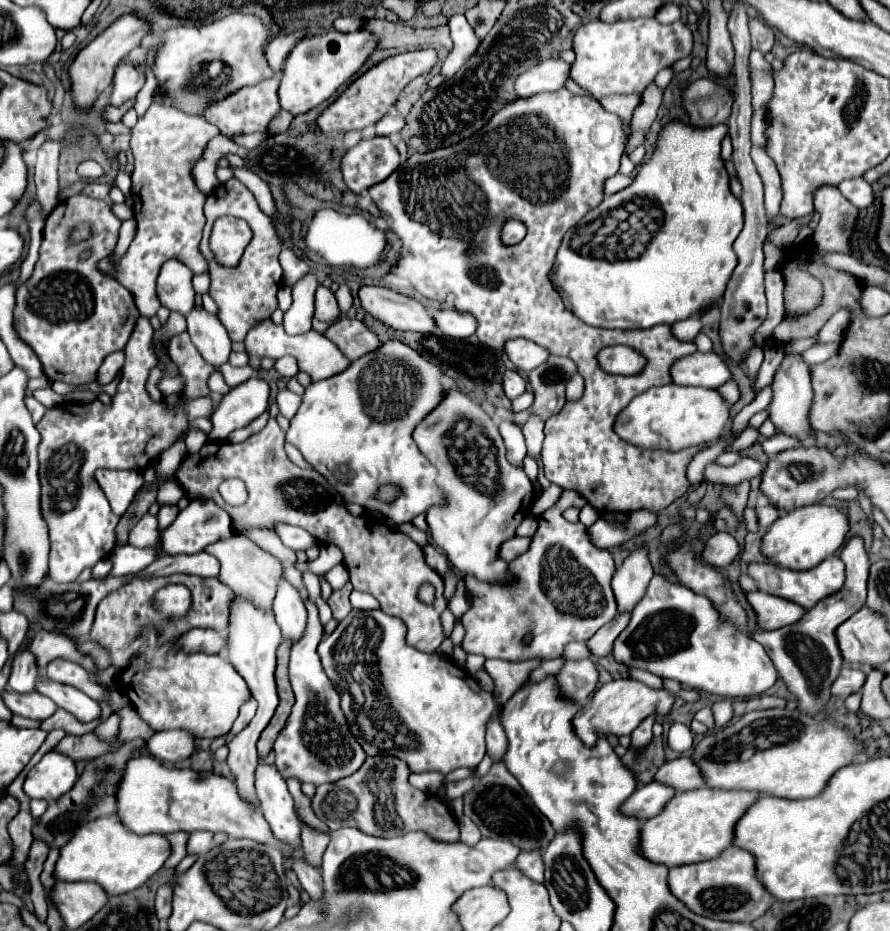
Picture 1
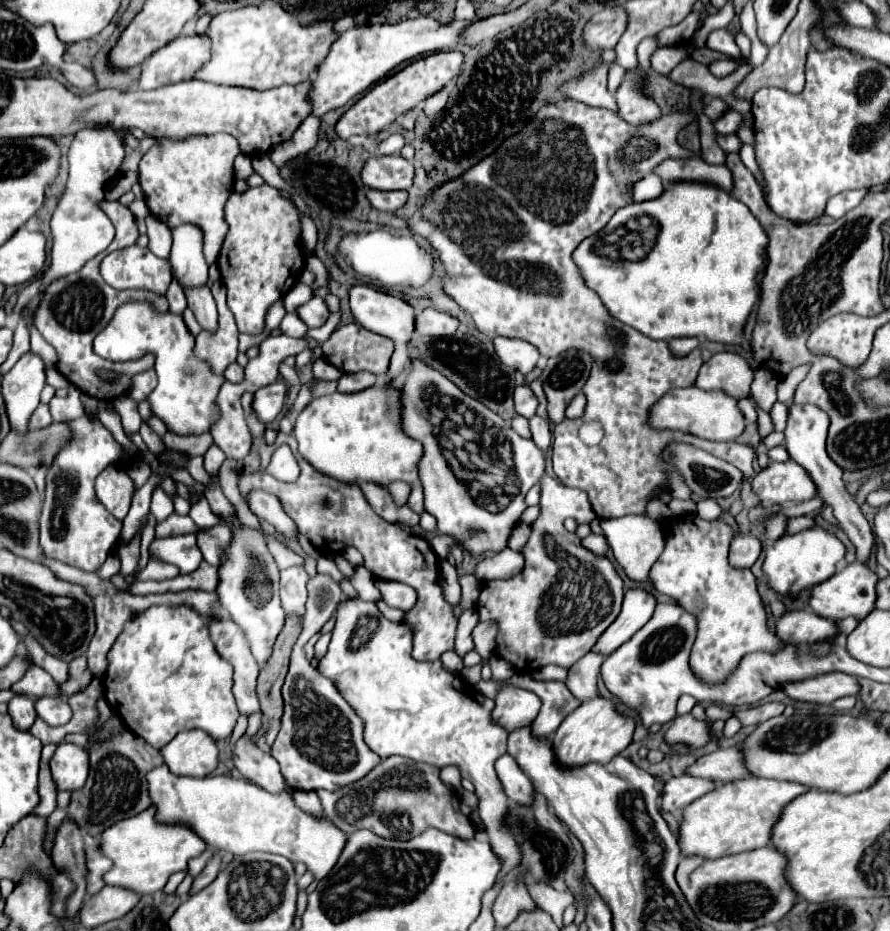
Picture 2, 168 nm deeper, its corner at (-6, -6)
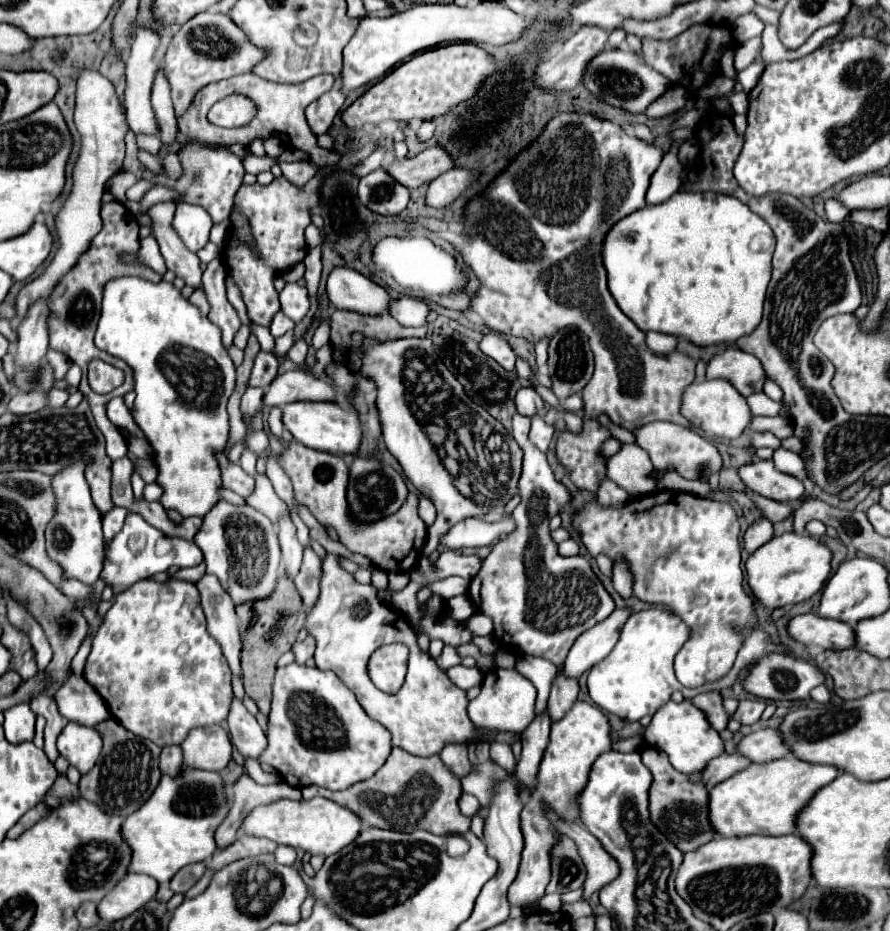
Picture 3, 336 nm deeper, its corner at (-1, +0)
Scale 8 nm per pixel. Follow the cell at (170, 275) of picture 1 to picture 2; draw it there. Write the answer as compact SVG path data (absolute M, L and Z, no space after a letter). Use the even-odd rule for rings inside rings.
M179 226L173 232L173 248L171 248L171 268L177 284L187 288L197 288L207 284L207 262L203 258L203 238L201 230L195 226Z

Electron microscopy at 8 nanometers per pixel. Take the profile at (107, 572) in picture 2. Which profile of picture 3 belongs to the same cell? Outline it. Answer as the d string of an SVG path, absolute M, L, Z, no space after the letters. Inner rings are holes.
M112 508L110 514L102 516L102 528L104 528L104 540L106 542L110 542L122 530L126 514L128 514L126 508Z

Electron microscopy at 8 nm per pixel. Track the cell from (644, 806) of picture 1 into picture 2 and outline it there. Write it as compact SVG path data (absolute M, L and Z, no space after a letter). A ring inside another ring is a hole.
M691 776L671 778L663 786L659 808L663 812L679 814L687 804L691 804L691 800L697 800L699 796L707 794L711 788L715 788L715 784L703 778L691 778Z

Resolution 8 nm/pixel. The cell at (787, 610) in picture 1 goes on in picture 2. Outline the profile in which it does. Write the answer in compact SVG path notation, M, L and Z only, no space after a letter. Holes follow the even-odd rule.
M791 610L775 620L777 636L785 642L817 642L817 640L833 640L837 636L837 628L831 620L819 618L811 610Z

